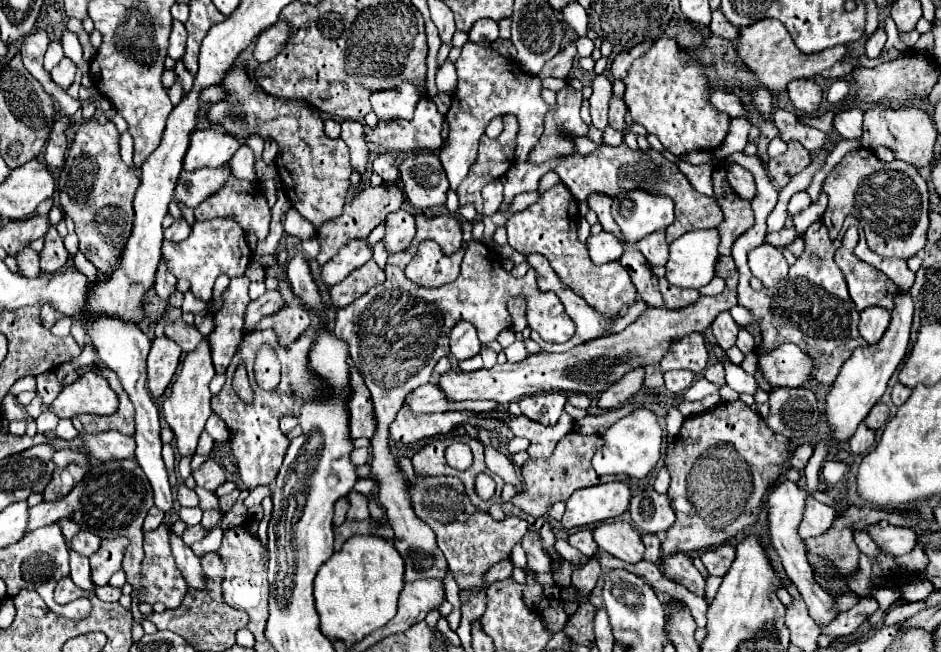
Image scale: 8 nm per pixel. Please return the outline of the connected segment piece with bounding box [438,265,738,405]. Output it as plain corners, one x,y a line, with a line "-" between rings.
726,265
726,289
716,297
700,297
696,303
682,307
682,309
646,309
630,327
626,327
618,335
598,337
580,347
574,347
574,353
538,353
530,355
528,361
522,365
494,365
492,369
478,369
478,371
458,371
450,369
440,377
440,389
444,389
450,401
464,401
464,399
494,399
500,405
518,401
522,397
542,393
542,391
562,391
562,393
586,393
598,395
616,379
620,379
628,369
646,367
650,363
660,361
668,347
674,341
690,333
704,333
712,321
722,313
730,311
736,301
736,285
738,285
738,271

